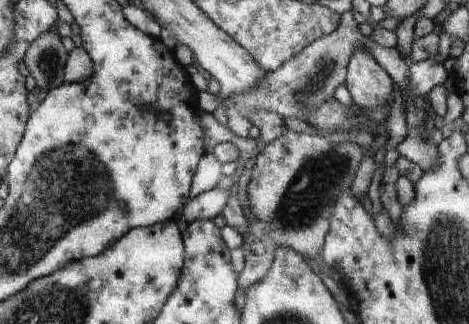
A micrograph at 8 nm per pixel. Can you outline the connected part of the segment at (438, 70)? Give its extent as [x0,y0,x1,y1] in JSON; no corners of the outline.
[408,60,450,98]

